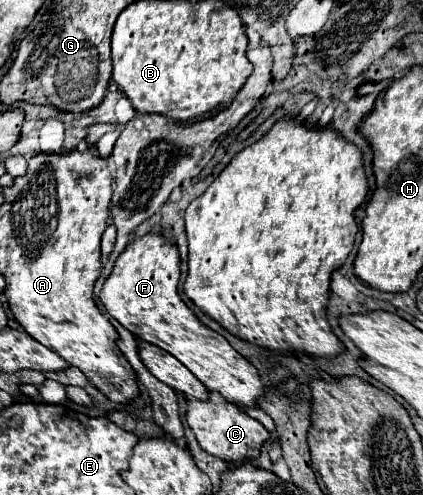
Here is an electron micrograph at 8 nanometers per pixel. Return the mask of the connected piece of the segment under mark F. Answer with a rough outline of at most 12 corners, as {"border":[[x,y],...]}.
{"border":[[154,230],[98,298],[230,404],[258,406],[258,370],[178,294],[178,248]]}

